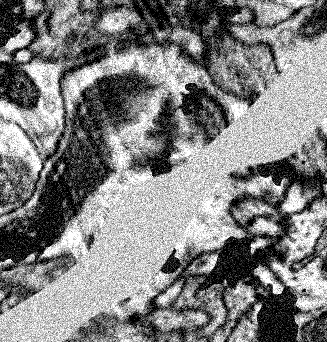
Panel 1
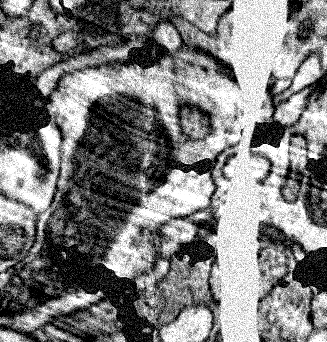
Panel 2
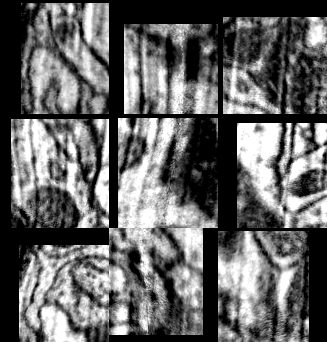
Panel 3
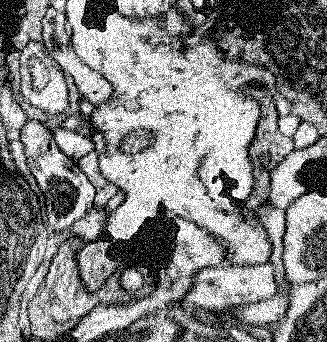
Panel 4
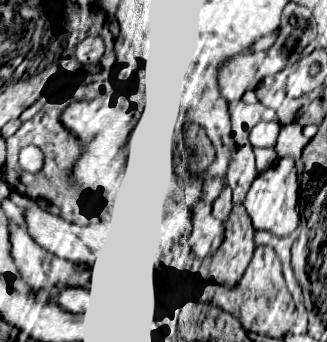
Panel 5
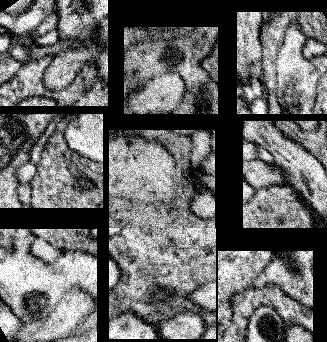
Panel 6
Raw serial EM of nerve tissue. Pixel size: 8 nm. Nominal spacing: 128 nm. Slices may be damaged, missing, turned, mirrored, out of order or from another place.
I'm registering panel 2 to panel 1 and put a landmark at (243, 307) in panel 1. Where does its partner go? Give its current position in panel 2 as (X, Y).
(265, 270)

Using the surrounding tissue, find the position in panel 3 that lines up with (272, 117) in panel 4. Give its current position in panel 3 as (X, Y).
(294, 130)

